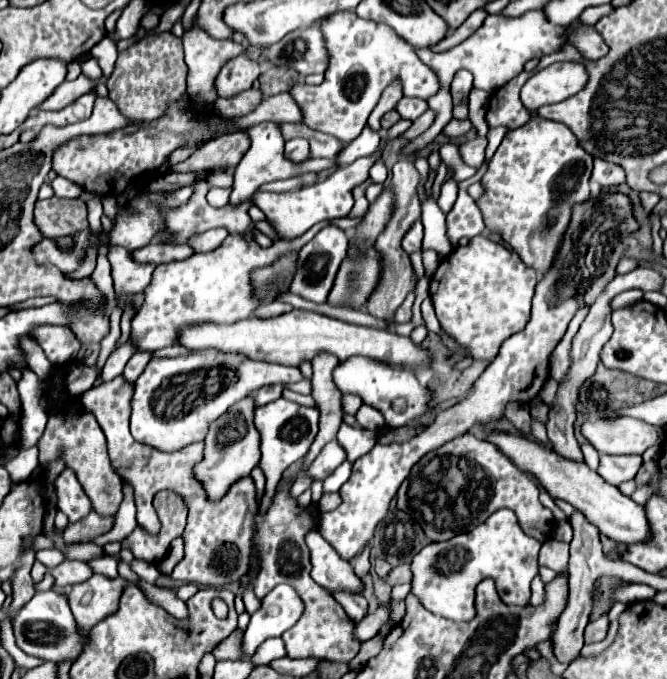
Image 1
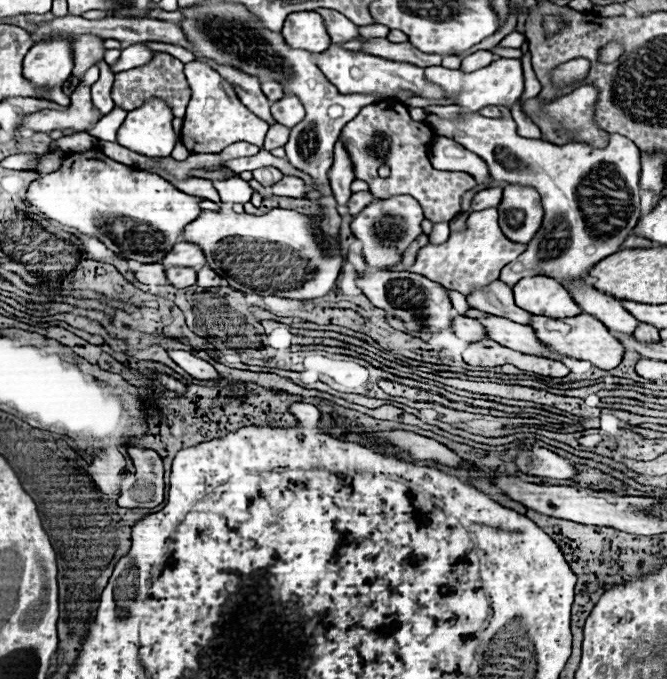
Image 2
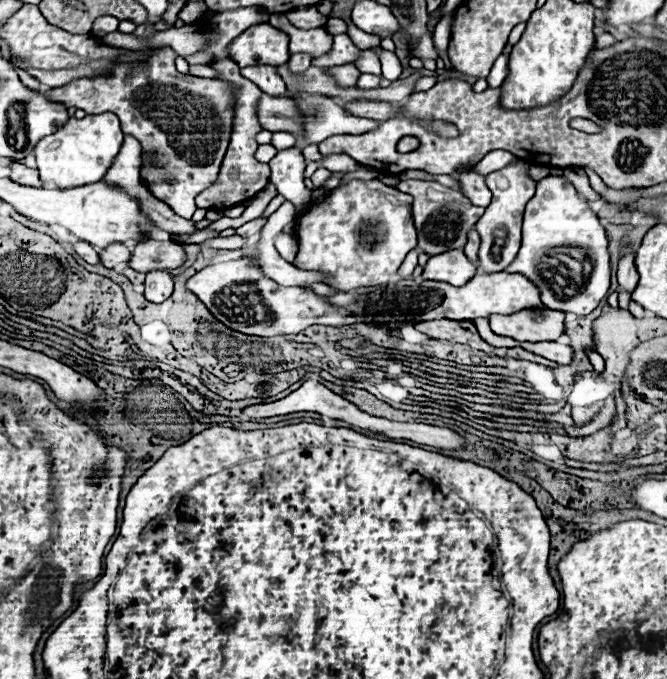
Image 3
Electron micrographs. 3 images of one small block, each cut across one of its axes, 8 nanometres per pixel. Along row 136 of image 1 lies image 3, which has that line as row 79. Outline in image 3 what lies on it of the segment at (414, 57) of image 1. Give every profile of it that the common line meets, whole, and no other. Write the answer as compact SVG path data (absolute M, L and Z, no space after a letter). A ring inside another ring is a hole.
M344 64L344 66L334 66L334 68L328 68L328 72L336 78L338 86L342 88L350 88L350 86L356 86L356 78L358 78L358 70L352 66L352 64Z

